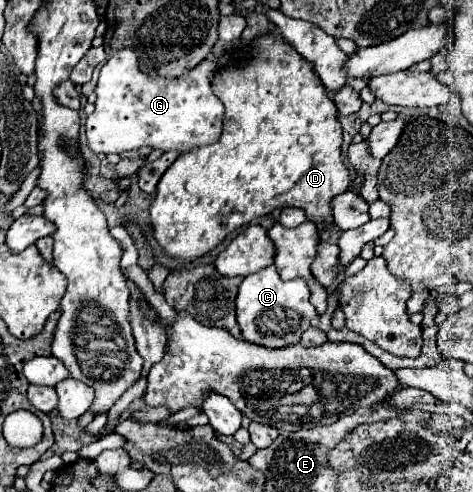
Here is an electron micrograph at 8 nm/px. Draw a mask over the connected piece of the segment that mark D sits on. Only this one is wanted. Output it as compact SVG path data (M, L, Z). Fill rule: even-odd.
M262 35L258 39L252 41L252 47L250 47L250 61L244 63L240 69L232 67L228 69L226 73L222 71L220 75L214 77L214 93L216 97L220 97L220 101L224 103L226 107L226 113L224 113L224 131L222 131L222 137L218 143L214 145L206 145L206 147L196 147L192 149L190 153L184 153L180 155L172 165L170 169L162 175L158 187L156 187L156 193L154 193L154 199L150 203L150 223L152 223L152 229L154 229L154 239L156 243L160 245L160 249L178 259L180 263L190 263L202 255L206 255L208 251L212 251L216 245L220 245L230 233L234 233L236 229L248 225L250 221L262 217L262 215L268 215L272 213L276 207L302 207L304 211L308 211L308 219L316 219L316 221L332 221L332 215L330 215L330 201L334 195L338 193L344 193L350 185L350 177L348 177L348 169L342 161L342 151L340 151L340 145L342 145L342 129L340 129L340 123L338 123L338 113L336 113L336 105L332 103L332 99L326 95L324 87L322 87L322 81L318 79L318 75L314 73L314 65L310 65L310 61L306 61L292 45L288 45L280 35Z

